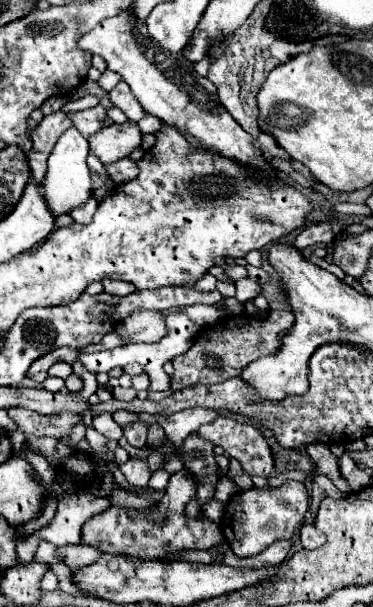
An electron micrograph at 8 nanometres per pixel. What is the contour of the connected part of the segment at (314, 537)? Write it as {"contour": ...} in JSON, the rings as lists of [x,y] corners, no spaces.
{"contour":[[[302,524],[298,534],[300,534],[302,548],[318,548],[320,544],[326,542],[326,536],[320,530],[316,530],[312,524]]]}

